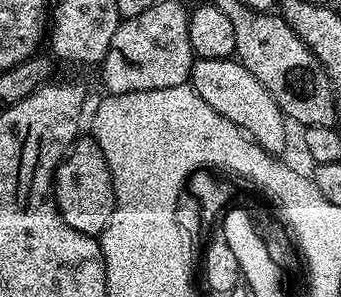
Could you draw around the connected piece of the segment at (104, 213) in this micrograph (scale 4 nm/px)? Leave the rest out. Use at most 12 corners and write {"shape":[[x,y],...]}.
{"shape":[[80,136],[55,169],[53,200],[98,238],[113,215],[109,163]]}

